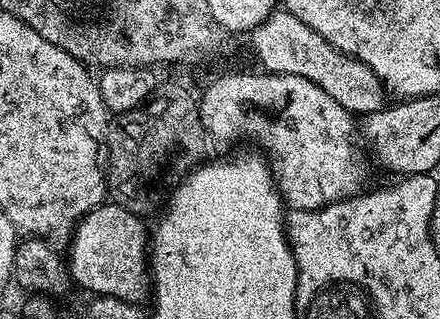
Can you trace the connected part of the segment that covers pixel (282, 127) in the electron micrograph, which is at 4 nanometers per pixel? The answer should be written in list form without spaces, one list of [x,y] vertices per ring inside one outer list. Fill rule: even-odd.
[[[255,70],[256,72],[228,72],[225,76],[220,76],[208,89],[204,92],[204,97],[199,97],[200,106],[200,123],[204,126],[204,131],[209,137],[213,136],[216,140],[232,140],[235,136],[245,136],[248,140],[253,140],[256,145],[262,149],[263,155],[266,157],[271,169],[272,176],[276,180],[276,188],[280,191],[280,198],[284,201],[289,209],[297,208],[298,210],[318,210],[326,207],[327,204],[333,204],[339,200],[349,200],[351,196],[358,196],[365,191],[368,180],[368,164],[369,157],[366,155],[365,149],[356,145],[356,136],[358,140],[358,124],[354,121],[353,113],[347,112],[342,106],[338,106],[338,102],[334,102],[334,98],[330,98],[330,94],[326,94],[326,90],[318,90],[318,86],[314,86],[314,82],[310,82],[306,78],[298,78],[298,74],[286,74],[285,72],[265,72],[263,70]]]

